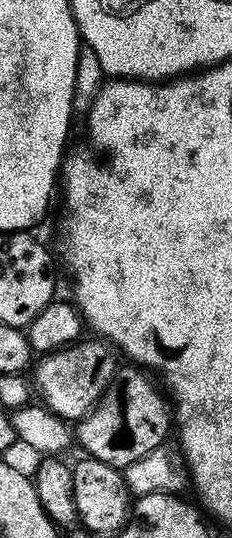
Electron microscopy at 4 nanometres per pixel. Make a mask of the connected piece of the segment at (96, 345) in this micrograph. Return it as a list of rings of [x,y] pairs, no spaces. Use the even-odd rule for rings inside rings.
[[[90,337],[90,340],[79,341],[70,344],[69,347],[61,347],[59,351],[47,351],[41,356],[42,359],[33,364],[34,379],[32,375],[32,387],[40,398],[41,406],[47,407],[53,415],[59,415],[67,421],[77,421],[84,418],[89,411],[97,405],[100,397],[110,388],[110,384],[116,378],[116,372],[119,370],[119,356],[115,354],[109,343],[97,338]]]

